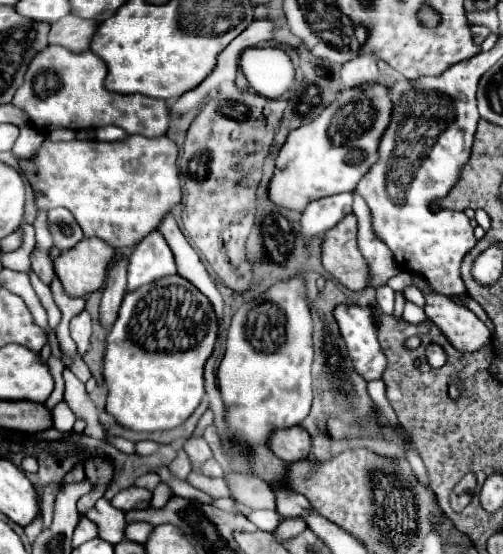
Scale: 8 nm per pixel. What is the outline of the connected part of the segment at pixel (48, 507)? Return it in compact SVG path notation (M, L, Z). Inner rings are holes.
M49 485L42 494L42 520L43 529L50 527L53 520L54 502L57 492L61 489L58 485Z

